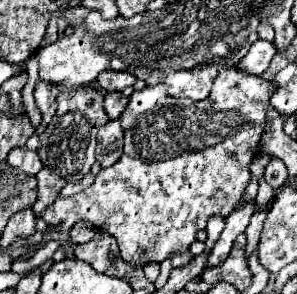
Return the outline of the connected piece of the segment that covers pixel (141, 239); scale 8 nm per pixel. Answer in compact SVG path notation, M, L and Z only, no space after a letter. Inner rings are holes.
M233 67L221 69L213 81L211 95L203 101L169 97L165 85L135 91L119 119L125 129L121 159L113 167L101 169L95 183L85 191L67 199L57 199L45 209L41 219L55 231L69 231L77 221L89 221L93 227L111 233L119 243L123 261L137 267L161 263L169 255L185 253L195 241L195 233L207 227L209 217L227 217L243 197L251 181L249 165L259 155L259 141L265 131L265 115L273 89L277 89L277 83L263 81L257 75L247 75Z

